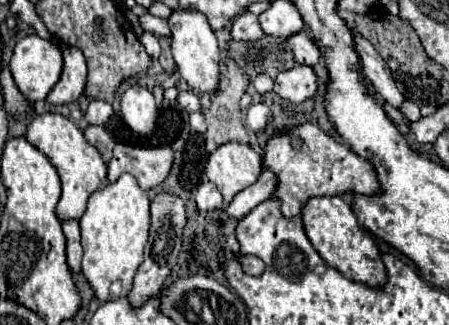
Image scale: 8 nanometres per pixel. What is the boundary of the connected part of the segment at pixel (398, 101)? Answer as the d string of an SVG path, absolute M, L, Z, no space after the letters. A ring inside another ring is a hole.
M354 28L354 40L356 40L356 50L358 50L358 56L360 56L360 66L362 66L362 72L364 76L372 82L374 90L394 108L400 110L402 102L406 100L404 94L400 94L400 90L396 88L396 82L392 78L392 72L388 70L386 62L378 56L378 52L372 48L372 44L368 40L364 40Z

